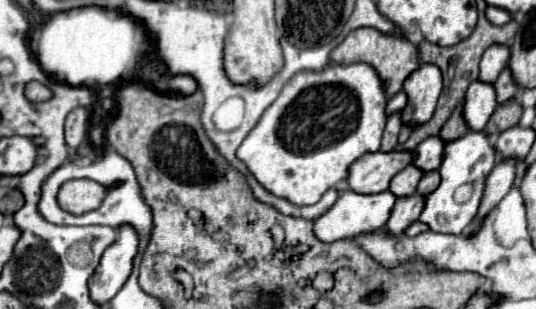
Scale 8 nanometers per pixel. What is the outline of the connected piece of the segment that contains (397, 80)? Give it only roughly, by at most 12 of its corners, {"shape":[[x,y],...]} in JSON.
{"shape":[[351,31],[331,51],[337,65],[369,63],[387,97],[419,67],[411,41]]}

